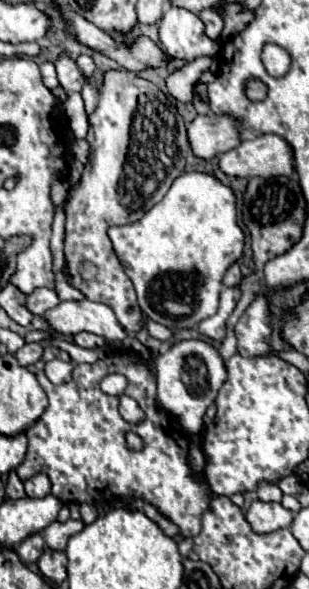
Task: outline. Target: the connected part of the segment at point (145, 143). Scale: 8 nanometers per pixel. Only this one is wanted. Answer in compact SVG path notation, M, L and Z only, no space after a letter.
M107 72L105 84L99 94L97 110L89 116L89 140L91 140L91 156L85 172L81 176L79 186L69 192L67 202L67 222L65 222L65 260L71 272L71 286L81 290L87 300L107 304L123 330L127 334L137 334L145 326L145 316L137 304L135 288L125 274L113 246L109 244L107 230L111 226L125 226L133 224L143 218L147 208L153 208L161 198L167 194L173 180L185 168L185 156L189 152L185 122L177 112L171 98L167 98L155 84L133 76L131 72Z

